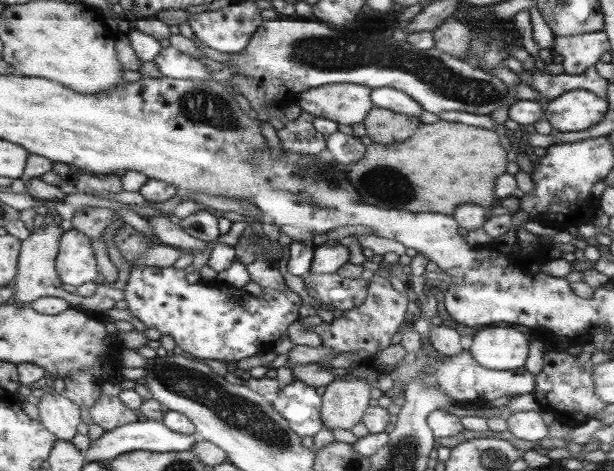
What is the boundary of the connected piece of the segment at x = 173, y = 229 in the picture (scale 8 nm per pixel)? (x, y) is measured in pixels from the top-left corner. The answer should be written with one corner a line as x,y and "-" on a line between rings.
153,216
147,218
152,227
152,233
159,239
158,242
183,250
184,252
203,251
207,249
209,241
201,241
181,229
180,224
170,221
168,216

